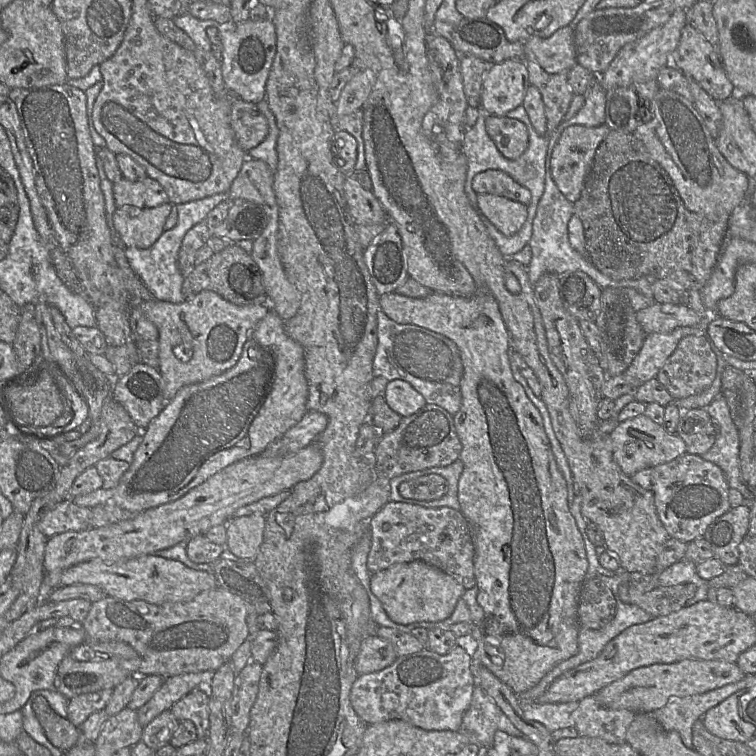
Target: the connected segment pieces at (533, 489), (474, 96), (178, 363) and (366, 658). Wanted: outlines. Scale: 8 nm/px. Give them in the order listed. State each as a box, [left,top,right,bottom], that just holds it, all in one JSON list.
[[379,292,588,695],[460,55,488,106],[143,291,271,401],[354,634,397,675]]

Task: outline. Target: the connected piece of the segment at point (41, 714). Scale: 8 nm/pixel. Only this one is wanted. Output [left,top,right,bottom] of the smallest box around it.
[33,697,80,752]

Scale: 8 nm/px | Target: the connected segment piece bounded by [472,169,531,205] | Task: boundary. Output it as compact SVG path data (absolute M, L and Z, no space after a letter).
M489 169L476 174L472 187L477 194L500 195L525 205L531 202L530 190L501 170Z

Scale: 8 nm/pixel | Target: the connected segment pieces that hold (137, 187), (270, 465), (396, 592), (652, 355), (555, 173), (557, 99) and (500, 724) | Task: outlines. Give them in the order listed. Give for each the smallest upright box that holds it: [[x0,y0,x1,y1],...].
[[113,176,170,208],[44,443,323,597],[370,560,466,623],[624,326,702,383],[551,124,610,203],[525,59,574,134],[461,686,523,747]]

